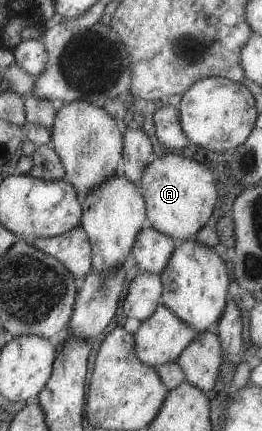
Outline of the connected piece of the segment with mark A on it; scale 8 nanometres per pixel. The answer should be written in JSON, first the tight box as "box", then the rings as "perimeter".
{"box":[138,153,218,245],"perimeter":[[[165,153],[143,169],[138,190],[143,197],[148,223],[155,231],[171,237],[175,245],[194,239],[197,231],[206,225],[217,201],[218,185],[205,163],[181,155]]]}

